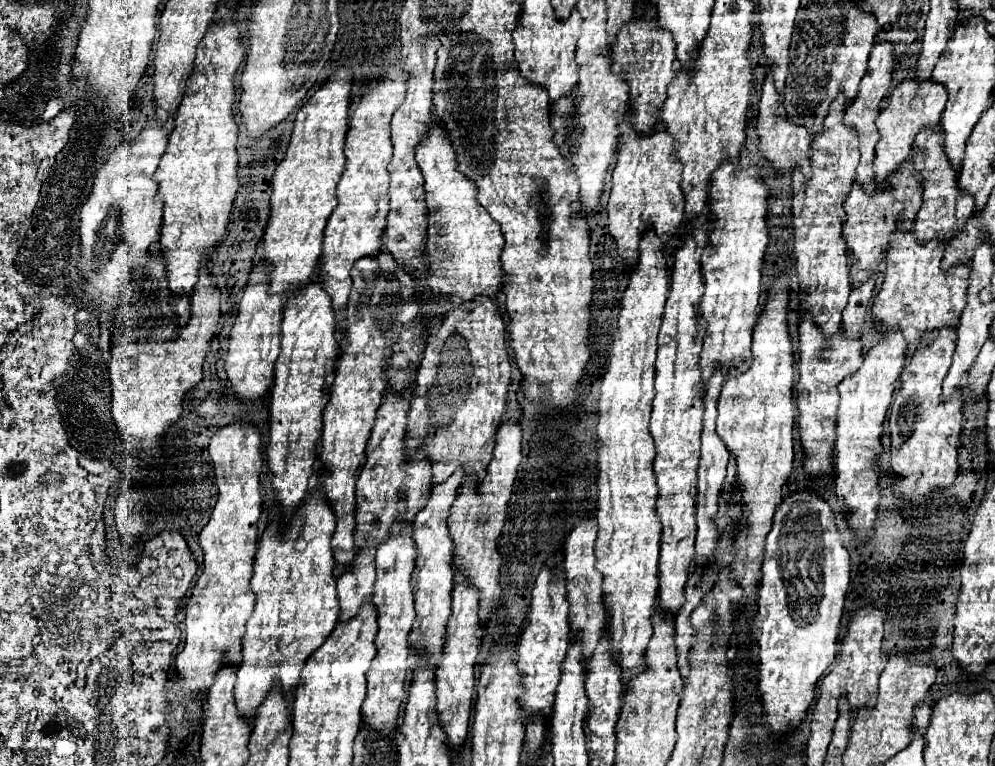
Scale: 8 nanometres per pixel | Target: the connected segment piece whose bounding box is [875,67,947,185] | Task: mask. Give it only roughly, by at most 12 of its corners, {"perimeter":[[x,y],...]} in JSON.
{"perimeter":[[915,67],[879,111],[875,181],[909,155],[923,125],[937,125],[943,83],[915,83]]}

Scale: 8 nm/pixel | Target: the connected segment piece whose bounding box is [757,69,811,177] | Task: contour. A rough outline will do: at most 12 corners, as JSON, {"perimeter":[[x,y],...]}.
{"perimeter":[[763,81],[759,151],[779,171],[809,175],[811,133],[787,119],[783,95]]}

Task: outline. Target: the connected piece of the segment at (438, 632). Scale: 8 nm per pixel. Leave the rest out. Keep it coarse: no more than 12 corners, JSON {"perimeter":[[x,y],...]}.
{"perimeter":[[463,469],[415,515],[415,649],[441,655],[451,615],[449,509]]}

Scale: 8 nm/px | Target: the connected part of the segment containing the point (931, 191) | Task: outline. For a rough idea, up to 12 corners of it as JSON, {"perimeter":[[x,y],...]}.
{"perimeter":[[941,141],[923,147],[925,193],[913,229],[951,239],[975,209]]}

